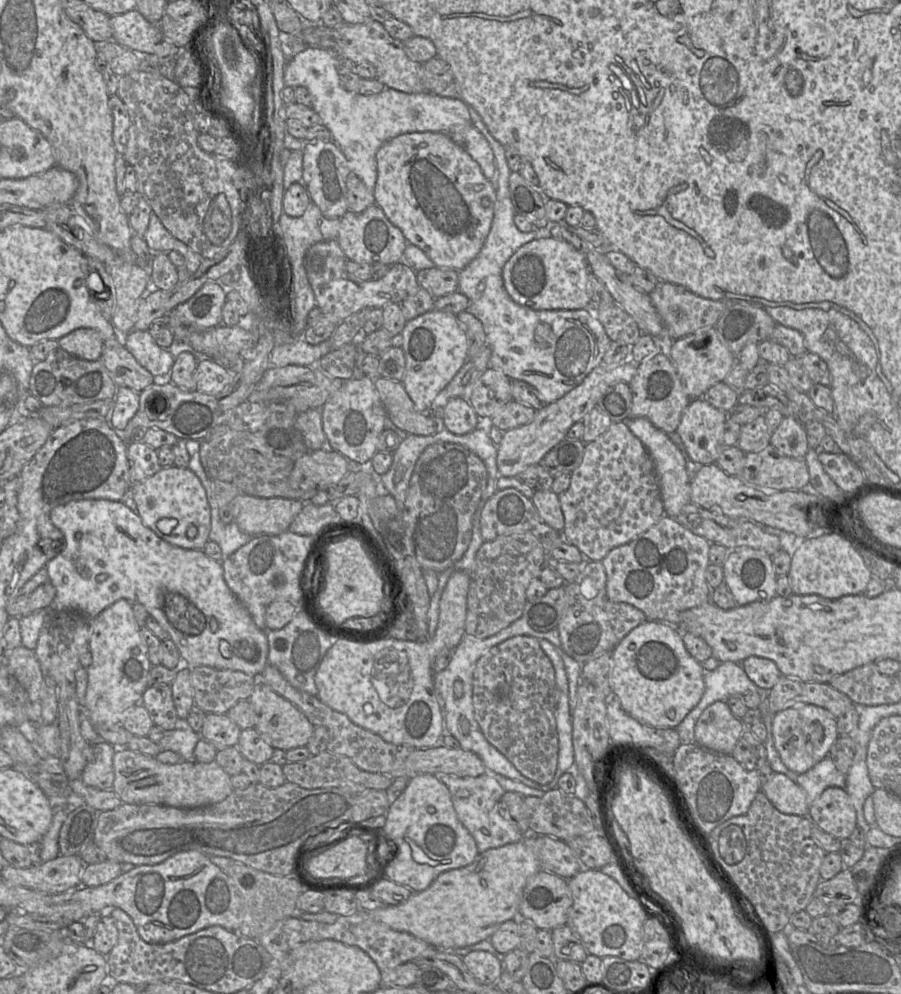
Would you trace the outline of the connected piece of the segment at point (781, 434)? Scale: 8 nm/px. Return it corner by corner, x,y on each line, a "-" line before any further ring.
785,416
777,429
773,431
770,445
781,454
804,459
810,449
805,425
796,417

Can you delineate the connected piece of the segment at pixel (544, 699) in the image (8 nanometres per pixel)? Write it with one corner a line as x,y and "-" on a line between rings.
515,636
493,646
478,660
473,674
472,702
474,717
486,740
501,752
513,766
526,778
540,784
549,784
555,775
558,761
558,734
556,728
556,709
560,700
560,691
556,686
555,671
548,656
542,650
539,640
532,636

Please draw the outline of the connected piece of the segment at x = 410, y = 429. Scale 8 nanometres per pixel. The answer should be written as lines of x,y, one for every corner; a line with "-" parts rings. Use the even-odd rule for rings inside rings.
379,377
374,381
389,419
401,430
415,435
437,433
435,421
416,410
401,381

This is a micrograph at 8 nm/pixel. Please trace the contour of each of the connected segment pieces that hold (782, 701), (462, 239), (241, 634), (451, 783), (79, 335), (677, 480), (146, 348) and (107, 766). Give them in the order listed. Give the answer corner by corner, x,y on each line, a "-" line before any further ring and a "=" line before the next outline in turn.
783,675
767,692
767,701
773,714
795,705
811,704
826,709
835,718
854,706
848,696
829,683
806,683
=
413,132
384,143
376,153
375,204
436,267
465,268
481,251
494,217
496,191
479,164
448,135
=
83,499
74,500
66,504
54,507
50,512
50,520
64,535
65,545
63,549
52,558
45,566
48,573
48,582
56,589
55,597
48,607
53,612
75,612
85,618
94,618
102,610
120,599
126,599
131,604
139,603
145,607
149,616
153,617
159,625
169,634
169,638
175,643
183,665
189,669
198,666
207,666
219,670
241,671
253,677
259,677
268,663
268,640
264,631
260,630
252,620
247,609
236,598
227,586
223,567
220,561
208,557
203,550
184,549
171,545
157,536
151,529
146,527
138,514
128,508
122,501
108,499
=
441,772
433,775
448,788
457,817
475,840
479,853
506,844
516,843
527,836
523,835
511,820
509,812
502,802
501,815
499,802
505,792
515,792
523,797
532,796
538,798
545,794
543,791
530,788
521,782
496,773
486,772
478,777
457,777
=
78,328
57,340
58,347
87,361
100,359
103,340
92,328
=
630,417
624,422
626,422
630,431
643,443
653,460
665,515
676,518
681,509
686,504
691,503
690,478
686,470
684,456
671,441
668,434
655,427
648,419
=
132,330
122,337
124,347
153,377
168,376
175,358
156,344
148,330
=
100,742
87,747
87,764
80,777
85,785
99,790
112,789
115,751
116,748
107,742

